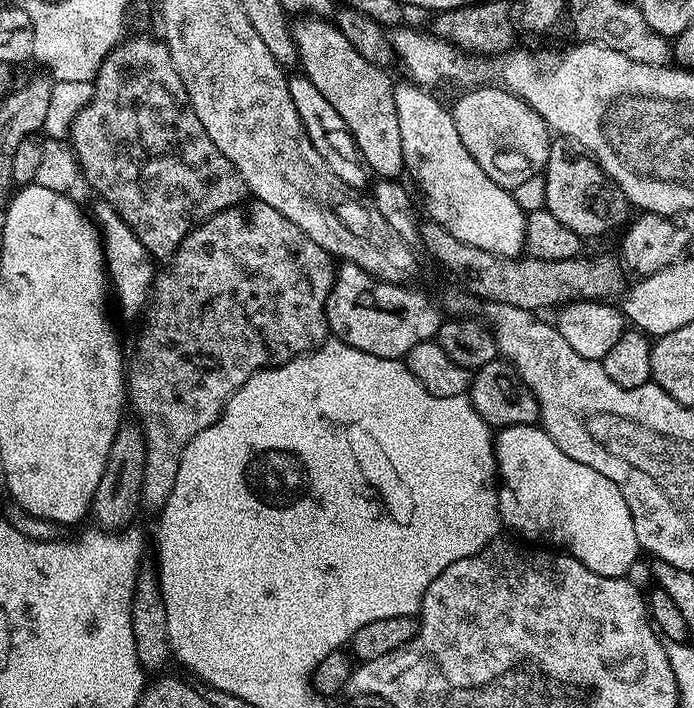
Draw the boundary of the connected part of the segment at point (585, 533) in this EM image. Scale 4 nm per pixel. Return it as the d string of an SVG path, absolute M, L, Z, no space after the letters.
M519 424L499 429L494 436L494 451L500 479L500 518L505 529L513 528L524 536L533 536L536 539L533 541L567 552L582 562L582 566L594 570L594 574L602 574L606 578L629 575L631 568L638 562L634 518L630 514L630 506L626 506L626 498L622 498L622 490L618 490L610 478L562 454L562 450L558 450L544 429L536 424Z

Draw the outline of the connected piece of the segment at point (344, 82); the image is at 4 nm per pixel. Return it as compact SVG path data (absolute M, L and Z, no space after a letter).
M304 16L291 25L296 43L298 64L303 75L318 86L318 91L338 114L350 130L362 158L366 158L369 173L380 178L396 178L405 171L402 154L402 134L398 130L398 110L394 106L394 80L387 76L379 64L372 64L354 46L350 46L350 35L335 28L328 18Z

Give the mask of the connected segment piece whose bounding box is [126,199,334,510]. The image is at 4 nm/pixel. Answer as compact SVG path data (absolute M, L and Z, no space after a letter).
M253 199L249 202L241 203L235 208L227 208L218 214L214 214L208 220L203 220L196 225L191 232L182 238L178 250L172 255L168 268L164 273L157 275L154 280L152 295L148 301L147 308L142 313L144 325L140 328L140 337L136 340L136 349L130 352L130 359L126 364L126 400L136 411L135 419L140 428L144 431L144 446L146 448L146 464L144 466L144 485L140 491L140 499L143 507L163 509L164 503L170 498L174 490L174 482L178 478L178 466L180 456L186 450L193 438L202 434L202 430L209 428L224 412L224 406L228 398L233 396L247 380L252 377L254 372L265 368L275 368L277 364L285 364L287 360L293 360L296 356L302 356L306 352L313 352L319 348L325 340L329 339L328 319L324 313L324 307L328 301L328 295L332 289L334 279L334 260L329 256L318 242L314 242L290 218L278 214L274 206L266 206L261 200Z

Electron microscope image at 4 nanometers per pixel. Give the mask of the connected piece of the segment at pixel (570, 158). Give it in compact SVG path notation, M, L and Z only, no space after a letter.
M549 143L548 162L542 175L546 182L545 208L558 218L558 222L562 222L562 226L574 230L574 234L581 238L600 236L611 228L619 229L625 223L624 215L630 212L630 205L619 188L610 183L595 160L577 154L567 143Z

